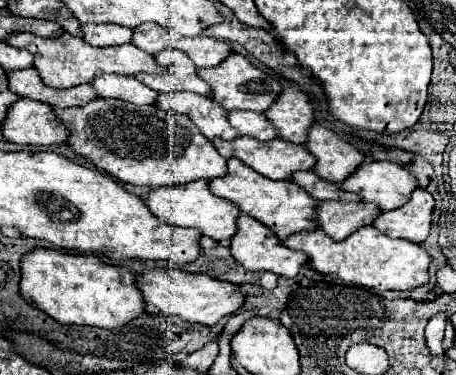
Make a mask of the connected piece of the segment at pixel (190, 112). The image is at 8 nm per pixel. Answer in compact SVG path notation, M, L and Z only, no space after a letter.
M175 92L175 94L159 94L157 106L163 110L187 114L193 124L211 140L211 138L223 138L231 140L239 136L227 122L227 110L219 108L209 96L191 94L191 92Z

